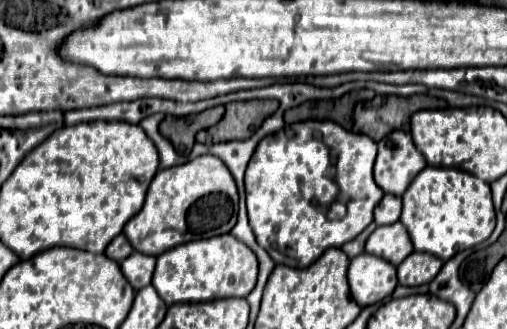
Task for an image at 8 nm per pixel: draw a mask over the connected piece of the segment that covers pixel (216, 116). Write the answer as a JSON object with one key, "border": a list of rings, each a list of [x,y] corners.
{"border":[[[212,107],[206,109],[202,113],[196,115],[186,115],[186,117],[172,117],[166,115],[164,121],[160,123],[160,133],[170,139],[170,143],[174,145],[174,149],[180,155],[188,155],[192,151],[194,145],[194,135],[200,129],[208,129],[212,125],[216,125],[224,115],[224,107]]]}

